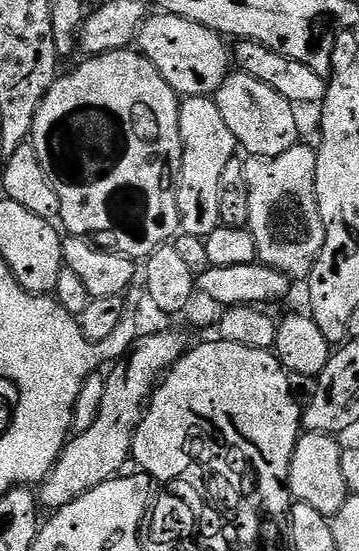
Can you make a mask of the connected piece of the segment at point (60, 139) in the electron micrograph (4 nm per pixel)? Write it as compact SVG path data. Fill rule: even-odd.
M138 50L106 52L100 56L87 56L72 72L65 72L56 75L55 81L49 86L49 90L41 102L41 106L37 106L29 141L37 150L37 158L41 158L41 166L45 166L45 174L49 174L49 182L53 182L53 190L57 190L58 219L63 220L64 225L62 224L62 227L64 229L67 227L66 231L72 236L94 238L100 245L121 252L125 256L146 258L150 256L153 250L157 250L163 244L168 243L180 231L179 207L175 197L177 173L183 157L181 134L179 133L180 97L168 86L165 78L161 78L159 71L145 59L143 53Z

